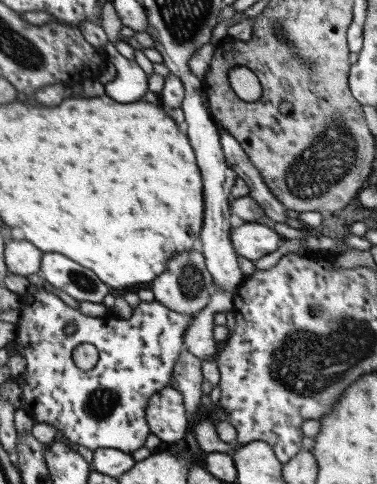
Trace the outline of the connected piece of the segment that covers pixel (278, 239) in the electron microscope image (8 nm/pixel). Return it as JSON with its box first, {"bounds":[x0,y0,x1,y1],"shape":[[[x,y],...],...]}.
{"bounds":[231,222,283,262],"shape":[[[247,222],[239,228],[231,230],[231,246],[235,248],[239,258],[249,258],[257,262],[261,256],[275,252],[283,242],[283,236],[277,234],[275,230],[257,224],[257,222]]]}

